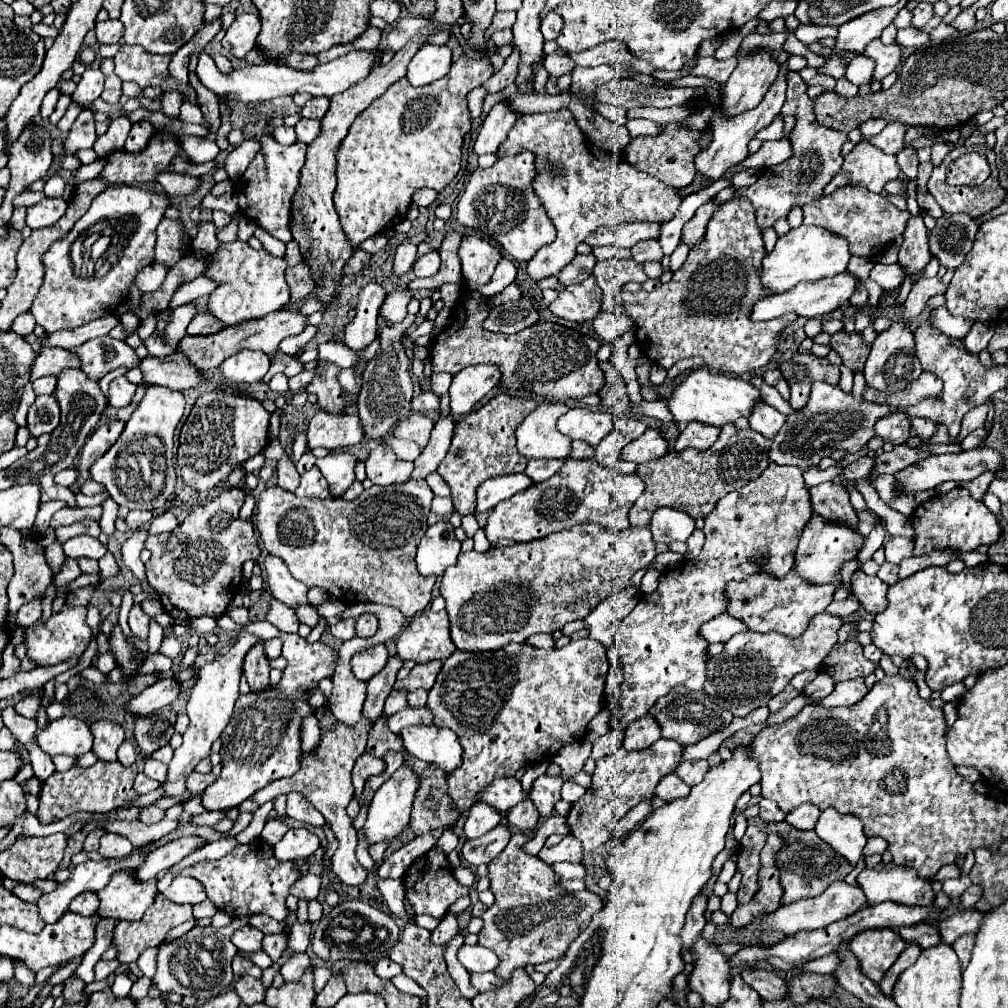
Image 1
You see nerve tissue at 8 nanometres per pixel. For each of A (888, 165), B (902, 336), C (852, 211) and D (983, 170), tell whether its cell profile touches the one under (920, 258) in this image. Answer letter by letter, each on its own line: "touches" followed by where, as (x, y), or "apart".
A: apart
B: apart
C: touches (905, 225)
D: apart

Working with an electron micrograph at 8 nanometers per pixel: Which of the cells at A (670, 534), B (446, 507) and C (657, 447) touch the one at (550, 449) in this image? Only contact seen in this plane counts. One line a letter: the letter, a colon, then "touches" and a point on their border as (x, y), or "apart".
A: apart
B: apart
C: apart

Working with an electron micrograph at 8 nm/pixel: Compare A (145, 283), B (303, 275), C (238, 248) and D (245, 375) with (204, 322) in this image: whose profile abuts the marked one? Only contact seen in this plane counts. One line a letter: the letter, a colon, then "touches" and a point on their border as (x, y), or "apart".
A: apart
B: apart
C: touches (216, 317)
D: apart

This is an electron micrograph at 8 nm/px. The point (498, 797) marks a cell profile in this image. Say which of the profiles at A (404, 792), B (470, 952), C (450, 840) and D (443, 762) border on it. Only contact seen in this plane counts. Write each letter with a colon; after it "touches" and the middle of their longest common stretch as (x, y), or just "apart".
A: apart
B: apart
C: apart
D: apart

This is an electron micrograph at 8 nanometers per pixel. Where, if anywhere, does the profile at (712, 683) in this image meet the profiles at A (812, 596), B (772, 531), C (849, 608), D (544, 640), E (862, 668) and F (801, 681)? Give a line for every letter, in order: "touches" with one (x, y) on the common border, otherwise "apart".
A: touches (784, 634)
B: touches (706, 673)
C: touches (835, 614)
D: apart
E: touches (826, 656)
F: touches (801, 672)

